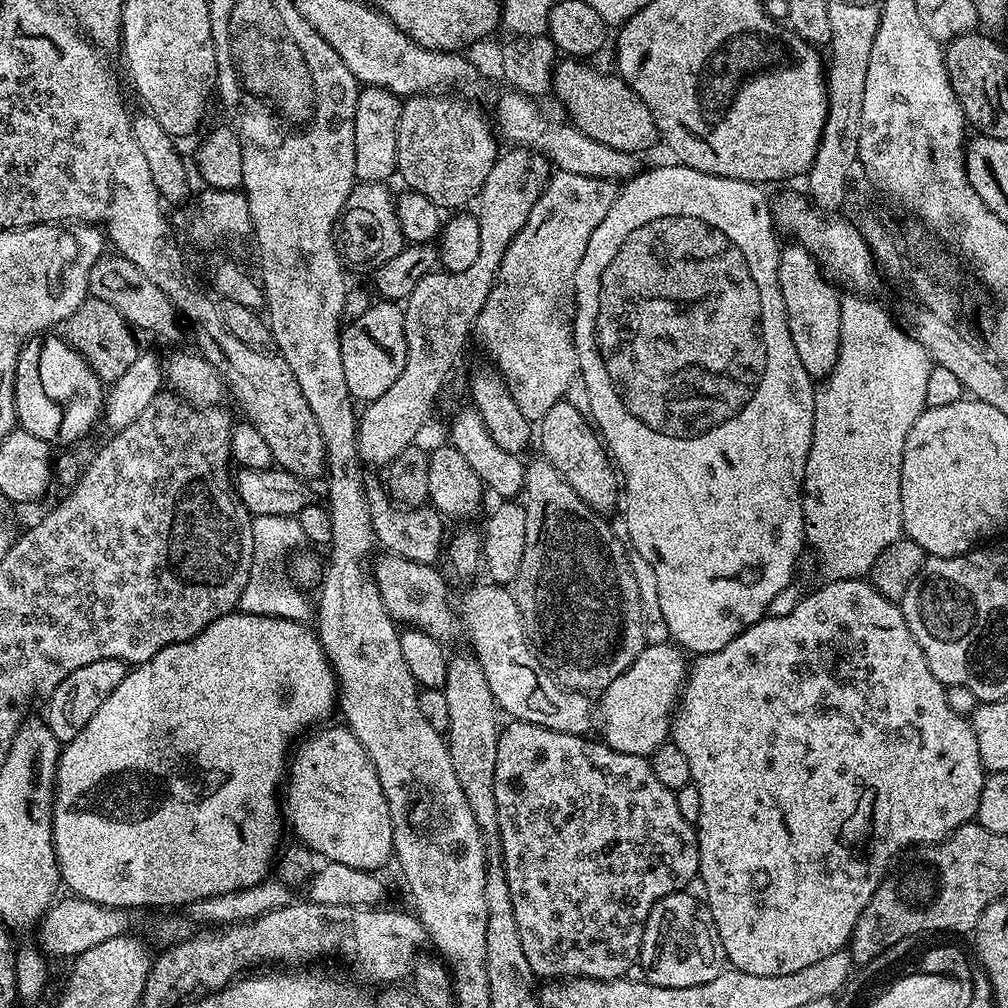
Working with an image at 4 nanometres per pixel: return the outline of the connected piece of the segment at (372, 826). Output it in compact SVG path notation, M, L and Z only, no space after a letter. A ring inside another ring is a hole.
M347 726L328 727L321 727L319 731L312 734L317 734L317 736L309 735L295 749L294 755L291 757L290 771L286 776L286 787L282 792L286 820L287 823L288 820L292 823L293 830L300 835L297 836L299 843L311 848L317 857L324 856L320 858L333 864L354 866L363 872L375 873L380 870L376 868L382 867L387 860L391 861L394 856L390 806L386 806L386 794L382 790L382 782L378 782L374 762L370 758L370 754L366 754L366 750L358 742L358 738L354 738L354 734Z

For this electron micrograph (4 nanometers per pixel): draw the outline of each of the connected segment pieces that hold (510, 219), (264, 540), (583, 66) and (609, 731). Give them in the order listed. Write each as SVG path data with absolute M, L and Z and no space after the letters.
M519 146L508 151L512 152L501 151L497 155L490 174L486 174L486 182L480 187L474 208L480 228L480 248L474 266L465 272L437 270L426 274L426 278L414 286L403 305L406 366L391 384L390 390L386 390L382 398L367 401L365 408L368 409L358 416L356 455L365 465L391 464L423 430L468 335L473 335L476 319L482 306L486 306L486 298L490 298L490 290L496 284L496 275L502 266L502 258L506 258L510 242L514 242L518 230L526 226L526 218L530 218L534 202L538 202L542 190L548 185L550 161L547 156L534 154L532 149Z
M258 516L253 519L252 533L254 534L252 569L246 582L246 590L242 590L239 611L259 616L307 621L313 615L313 605L311 603L308 605L308 600L304 597L307 595L285 575L285 561L305 543L302 526L298 526L295 516Z
M564 58L557 63L556 71L552 74L552 92L564 103L572 127L602 142L602 146L623 152L644 154L647 148L655 146L656 140L658 144L660 131L646 102L642 102L642 98L638 98L635 90L619 75L607 76L588 64L591 63Z
M649 643L634 662L598 696L598 732L603 743L622 754L645 758L666 743L672 730L672 717L684 691L690 667L685 653L675 643Z

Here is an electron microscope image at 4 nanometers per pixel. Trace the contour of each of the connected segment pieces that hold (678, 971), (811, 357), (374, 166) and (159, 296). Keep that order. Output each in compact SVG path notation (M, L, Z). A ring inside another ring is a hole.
M691 891L671 892L661 900L656 900L644 923L642 946L638 957L643 979L654 986L698 986L710 982L725 971L726 957L722 938L714 926L707 903L703 899L695 900Z
M788 242L780 250L778 262L778 286L782 290L782 302L786 306L790 338L794 338L794 350L798 350L798 358L802 366L806 366L806 374L814 378L828 376L838 362L840 349L840 331L842 330L842 310L840 309L841 293L837 285L822 271L820 263L810 254L810 250L803 248L798 242Z
M364 86L356 99L354 110L354 170L357 181L383 184L397 175L398 122L402 107L401 97L378 86Z
M105 254L101 256L94 266L90 266L90 282L88 283L88 295L98 298L102 302L110 302L129 325L137 329L149 328L156 336L165 336L168 340L176 340L180 336L180 324L178 313L170 298L150 282L134 262L130 262L125 256L119 254Z

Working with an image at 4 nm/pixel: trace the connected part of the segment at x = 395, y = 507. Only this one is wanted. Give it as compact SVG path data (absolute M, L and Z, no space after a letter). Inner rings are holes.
M383 487L367 489L366 495L368 497L368 509L370 510L370 518L372 519L372 535L375 543L384 547L385 553L401 556L410 562L418 562L419 564L435 565L436 559L441 559L442 553L446 548L446 532L444 536L444 524L446 524L445 517L441 516L435 508L431 506L421 506L418 508L410 508L401 506L395 503L391 496Z

